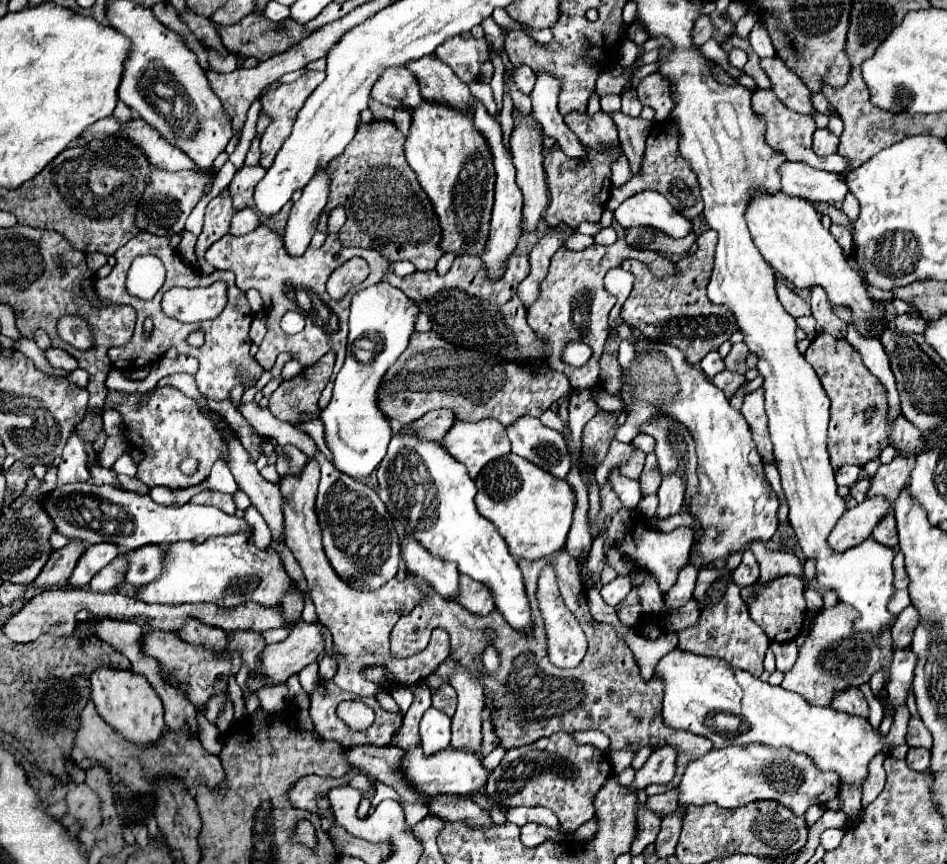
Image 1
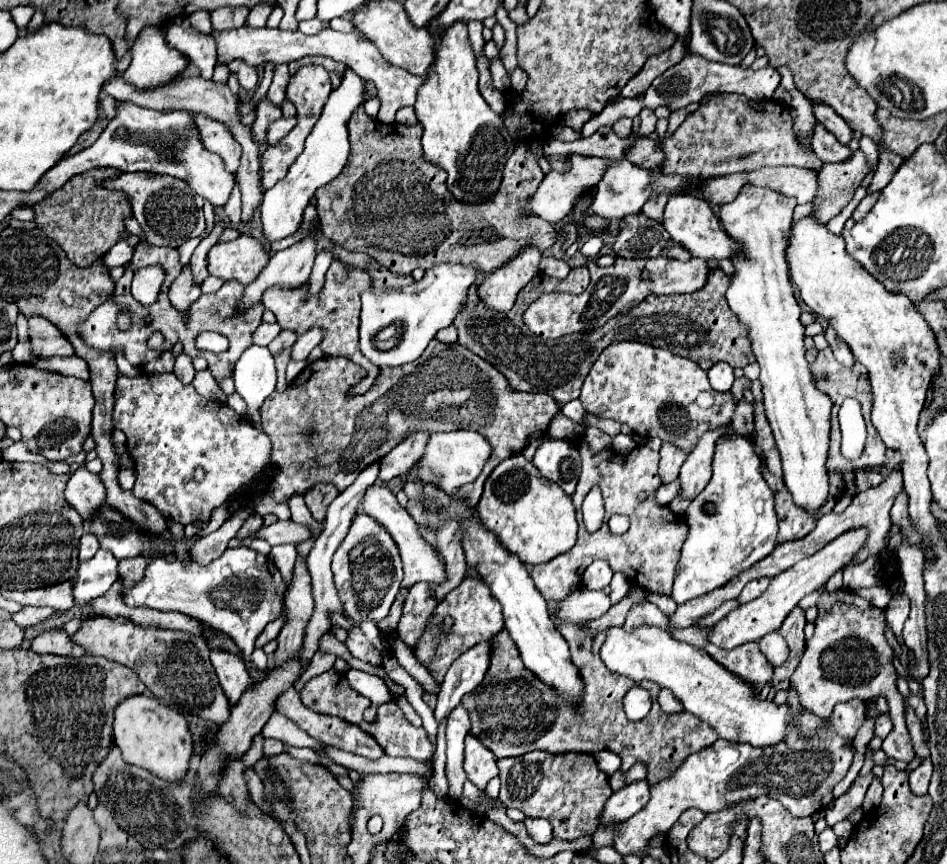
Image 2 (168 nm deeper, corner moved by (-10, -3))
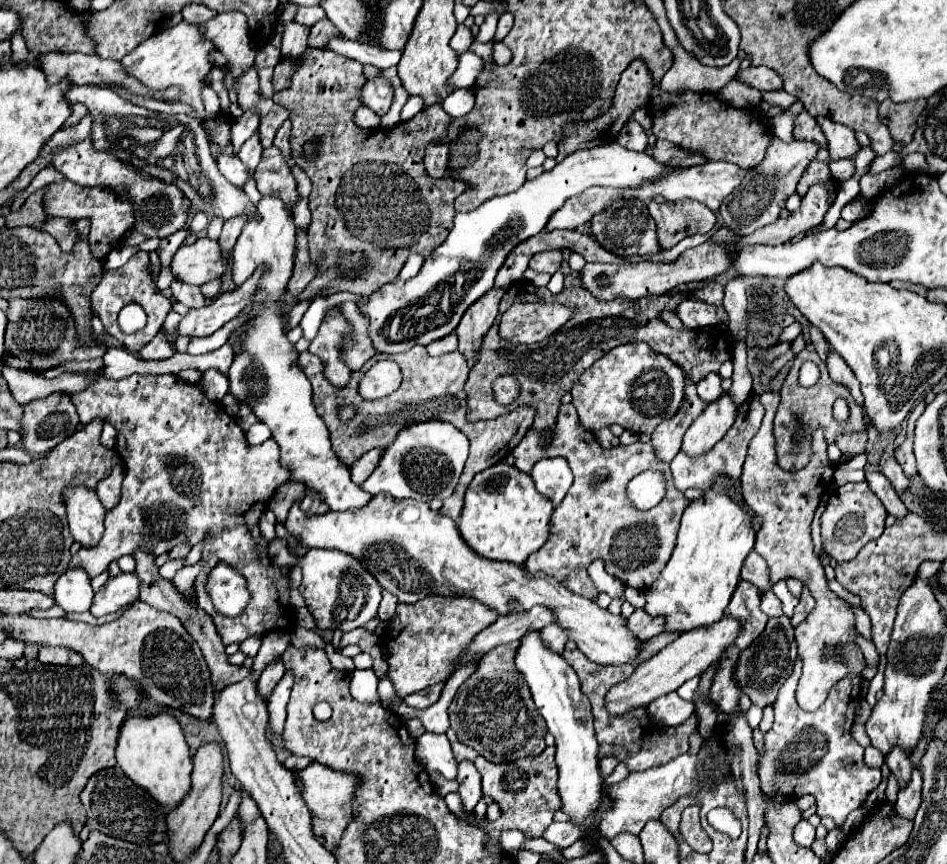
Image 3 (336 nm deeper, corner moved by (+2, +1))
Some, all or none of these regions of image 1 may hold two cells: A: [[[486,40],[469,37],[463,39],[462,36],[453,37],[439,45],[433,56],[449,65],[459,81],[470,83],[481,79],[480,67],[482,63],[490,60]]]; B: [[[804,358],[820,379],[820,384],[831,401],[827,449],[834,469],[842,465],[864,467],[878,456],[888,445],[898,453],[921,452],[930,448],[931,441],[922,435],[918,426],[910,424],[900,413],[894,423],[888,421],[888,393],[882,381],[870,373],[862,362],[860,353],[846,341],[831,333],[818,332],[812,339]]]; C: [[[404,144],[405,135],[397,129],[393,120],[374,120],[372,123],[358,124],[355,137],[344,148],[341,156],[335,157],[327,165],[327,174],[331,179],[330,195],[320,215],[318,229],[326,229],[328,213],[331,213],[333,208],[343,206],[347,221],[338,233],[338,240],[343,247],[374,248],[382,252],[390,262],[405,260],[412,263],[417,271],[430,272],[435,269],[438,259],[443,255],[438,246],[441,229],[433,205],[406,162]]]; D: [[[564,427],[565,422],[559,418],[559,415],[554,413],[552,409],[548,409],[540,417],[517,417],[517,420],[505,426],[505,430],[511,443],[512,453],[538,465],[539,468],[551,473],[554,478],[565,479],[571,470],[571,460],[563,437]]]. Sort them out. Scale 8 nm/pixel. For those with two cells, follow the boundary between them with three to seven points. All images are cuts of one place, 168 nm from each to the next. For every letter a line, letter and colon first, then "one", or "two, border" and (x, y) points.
A: one
B: one
C: one
D: two, border (539, 417), (547, 426), (562, 432)

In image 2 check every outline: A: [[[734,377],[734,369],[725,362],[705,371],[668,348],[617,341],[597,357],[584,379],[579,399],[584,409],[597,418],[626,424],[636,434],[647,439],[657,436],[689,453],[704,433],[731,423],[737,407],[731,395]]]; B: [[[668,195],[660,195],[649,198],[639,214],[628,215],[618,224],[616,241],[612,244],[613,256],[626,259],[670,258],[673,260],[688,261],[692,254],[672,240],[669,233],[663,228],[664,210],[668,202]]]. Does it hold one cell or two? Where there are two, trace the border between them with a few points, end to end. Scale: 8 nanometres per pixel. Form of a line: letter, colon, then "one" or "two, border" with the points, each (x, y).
A: two, border (707, 371), (707, 380), (716, 391), (730, 391)
B: two, border (640, 211), (651, 217), (662, 223)

